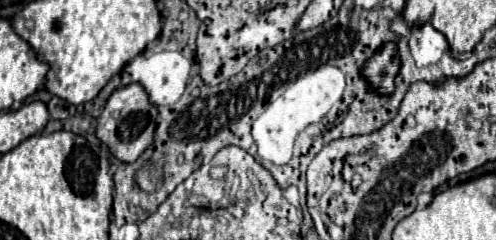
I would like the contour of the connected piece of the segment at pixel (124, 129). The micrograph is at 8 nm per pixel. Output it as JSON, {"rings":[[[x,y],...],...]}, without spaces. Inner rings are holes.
{"rings":[[[130,83],[130,85],[118,87],[112,91],[102,115],[98,117],[96,137],[108,145],[110,153],[116,159],[124,163],[134,163],[152,143],[154,129],[156,129],[156,117],[158,117],[158,109],[156,105],[150,103],[144,87],[140,83]]]}

